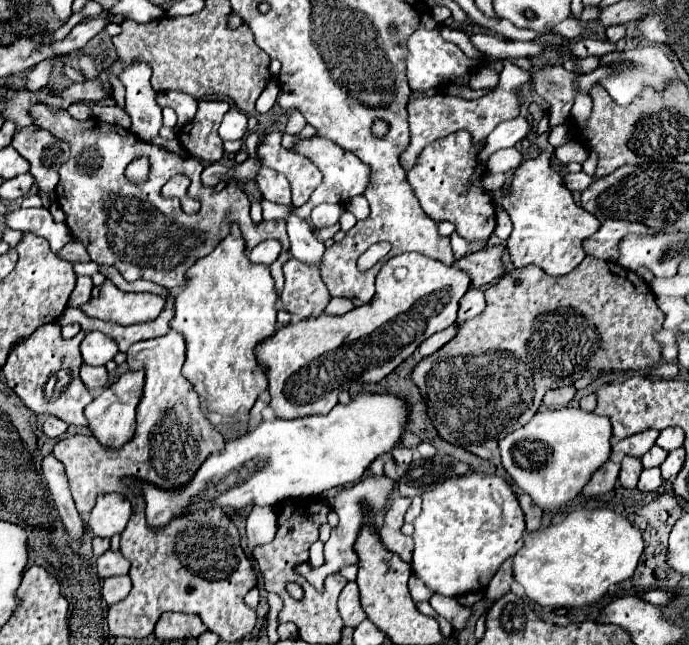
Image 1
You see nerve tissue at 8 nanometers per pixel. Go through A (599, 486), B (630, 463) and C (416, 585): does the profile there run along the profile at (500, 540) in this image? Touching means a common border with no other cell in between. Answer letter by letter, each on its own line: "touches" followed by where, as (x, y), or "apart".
A: apart
B: apart
C: touches (424, 583)

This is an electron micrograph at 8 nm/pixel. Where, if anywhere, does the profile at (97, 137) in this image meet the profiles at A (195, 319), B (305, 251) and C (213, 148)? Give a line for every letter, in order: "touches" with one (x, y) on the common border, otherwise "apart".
A: touches (213, 249)
B: touches (286, 234)
C: touches (197, 158)

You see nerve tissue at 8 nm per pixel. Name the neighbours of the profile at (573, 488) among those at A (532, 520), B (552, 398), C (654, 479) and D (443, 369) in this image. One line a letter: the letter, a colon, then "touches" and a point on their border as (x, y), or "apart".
A: touches (534, 502)
B: touches (556, 407)
C: apart
D: touches (517, 428)

